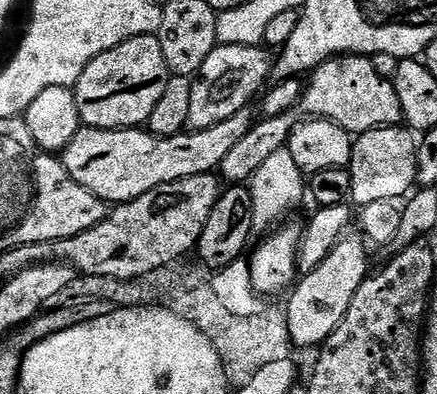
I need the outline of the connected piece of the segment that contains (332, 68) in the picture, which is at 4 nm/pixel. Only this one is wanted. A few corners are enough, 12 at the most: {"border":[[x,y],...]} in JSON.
{"border":[[332,57],[300,109],[351,135],[403,124],[393,80]]}

